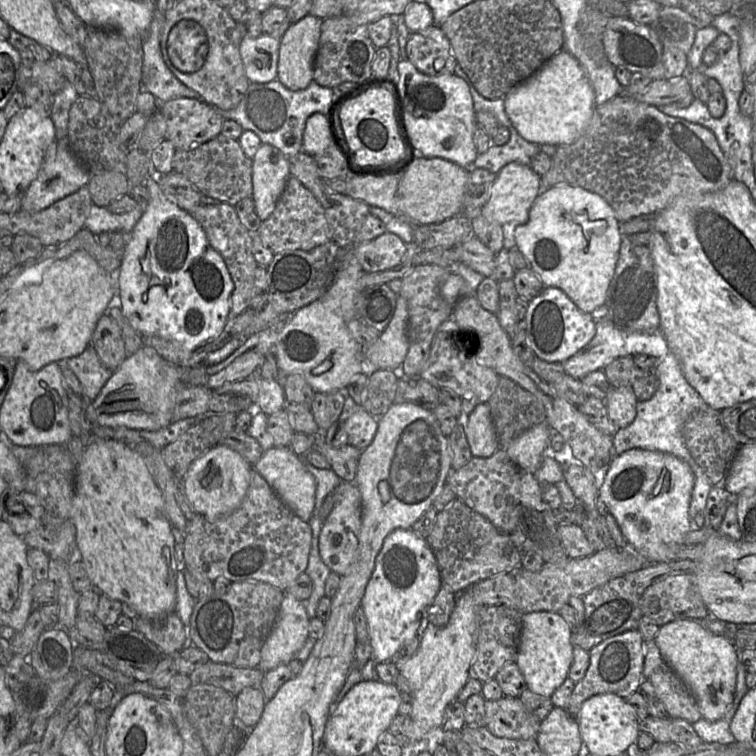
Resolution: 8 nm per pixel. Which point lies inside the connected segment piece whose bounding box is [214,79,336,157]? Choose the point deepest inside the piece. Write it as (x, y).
(278, 115)

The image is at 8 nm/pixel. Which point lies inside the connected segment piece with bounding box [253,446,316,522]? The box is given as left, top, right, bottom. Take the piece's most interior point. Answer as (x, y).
(284, 471)

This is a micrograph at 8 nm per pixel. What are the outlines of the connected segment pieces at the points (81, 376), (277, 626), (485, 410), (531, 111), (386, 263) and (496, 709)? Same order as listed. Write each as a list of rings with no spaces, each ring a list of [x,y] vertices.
[[[89,344],[81,354],[67,358],[66,363],[81,384],[85,402],[96,399],[113,373],[101,363],[92,344]]]
[[[285,592],[277,619],[261,649],[261,659],[257,668],[268,672],[280,664],[289,663],[309,637],[309,625],[310,619],[307,615],[305,601],[300,601]]]
[[[488,403],[476,405],[464,428],[474,457],[490,457],[500,448]]]
[[[566,50],[548,59],[529,78],[504,96],[504,108],[513,127],[528,142],[570,144],[587,129],[595,109],[595,94],[584,69]]]
[[[386,231],[377,238],[354,246],[354,254],[364,272],[388,270],[401,263],[407,244],[396,234]]]
[[[519,697],[485,701],[485,727],[494,736],[536,739],[540,725],[541,721],[527,710]]]

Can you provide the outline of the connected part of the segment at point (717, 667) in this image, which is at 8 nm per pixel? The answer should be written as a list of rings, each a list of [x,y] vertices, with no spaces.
[[[690,619],[660,626],[654,640],[664,661],[696,699],[702,718],[710,721],[721,719],[733,703],[736,688],[738,654],[733,642]]]

